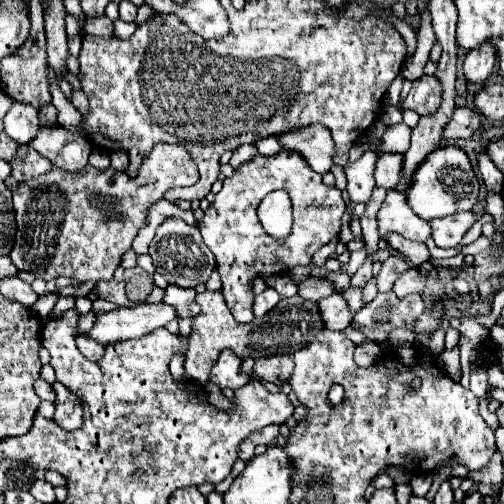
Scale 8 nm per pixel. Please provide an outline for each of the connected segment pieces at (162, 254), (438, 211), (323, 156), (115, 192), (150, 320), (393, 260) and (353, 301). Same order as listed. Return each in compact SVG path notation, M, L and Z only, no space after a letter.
M167 218L159 228L149 244L149 254L155 262L155 268L159 274L163 274L169 284L181 286L181 288L195 288L197 284L205 284L207 276L215 270L215 260L209 248L205 246L199 228L185 224L181 218Z
M441 146L427 156L425 162L413 174L411 186L407 190L407 204L409 208L423 220L443 218L457 212L471 210L479 196L479 182L469 162L469 156L457 146Z
M311 124L301 130L291 130L279 136L281 148L289 152L297 152L305 158L305 162L319 174L329 172L333 166L335 144L329 130L321 124Z
M158 143L154 146L150 154L144 159L139 173L134 178L129 178L125 172L117 172L115 168L107 168L107 170L95 170L93 166L85 166L81 172L65 172L57 166L53 166L49 170L49 174L45 176L37 176L33 180L23 180L19 182L17 186L13 186L13 208L15 208L15 214L17 214L17 238L15 238L15 246L13 246L13 252L11 252L11 260L13 264L19 268L19 270L25 270L25 272L31 272L35 274L35 278L41 278L45 282L49 280L55 280L57 276L71 276L71 278L77 278L81 282L99 282L99 280L111 280L113 278L113 272L115 268L121 264L121 256L131 248L131 242L133 238L137 236L139 228L147 224L147 210L151 204L155 204L157 200L163 198L163 194L167 190L175 187L187 187L195 184L199 179L199 173L195 160L189 155L189 153L179 145Z
M137 304L131 308L117 308L105 314L97 314L95 326L87 332L87 336L103 346L141 338L155 328L167 326L175 318L175 310L169 304Z
M399 254L389 256L387 262L383 264L379 276L377 276L377 290L379 292L389 292L393 288L393 282L399 278L399 274L407 268L407 260Z
M347 288L345 292L341 292L341 296L345 296L345 302L353 308L353 314L363 308L363 300L361 300L361 290L359 288Z

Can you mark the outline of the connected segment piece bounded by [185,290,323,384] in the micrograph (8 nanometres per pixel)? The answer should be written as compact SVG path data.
M203 292L197 294L197 304L201 306L201 314L193 318L193 328L187 346L187 362L185 362L185 376L199 384L207 384L211 366L217 362L221 350L229 348L239 358L261 358L261 356L277 356L277 354L293 354L301 350L313 336L323 328L321 314L315 302L307 302L299 296L283 298L277 308L273 308L261 320L255 318L251 324L237 324L221 296L221 292Z

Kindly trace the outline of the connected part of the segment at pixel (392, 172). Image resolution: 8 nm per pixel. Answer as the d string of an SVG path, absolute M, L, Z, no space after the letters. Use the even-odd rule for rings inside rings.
M381 154L375 164L375 184L381 188L395 188L399 182L399 168L401 168L403 156L401 154Z

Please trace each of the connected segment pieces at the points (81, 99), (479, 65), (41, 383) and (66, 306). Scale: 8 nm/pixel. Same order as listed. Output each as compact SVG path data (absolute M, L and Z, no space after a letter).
M75 90L75 92L73 92L71 102L83 116L86 116L89 113L88 98L82 90Z
M491 42L479 44L477 48L469 50L467 58L465 58L465 64L463 64L467 82L475 88L483 86L483 82L489 78L493 66L495 66L495 58L497 58L497 52L493 52Z
M37 380L35 382L35 392L37 392L37 396L41 398L41 400L49 400L49 402L55 402L55 392L53 392L53 386L51 384L47 384L45 380Z
M63 296L63 298L57 300L51 316L53 316L53 318L59 318L59 316L63 316L67 310L71 310L73 306L75 306L75 298L73 298L73 296Z

